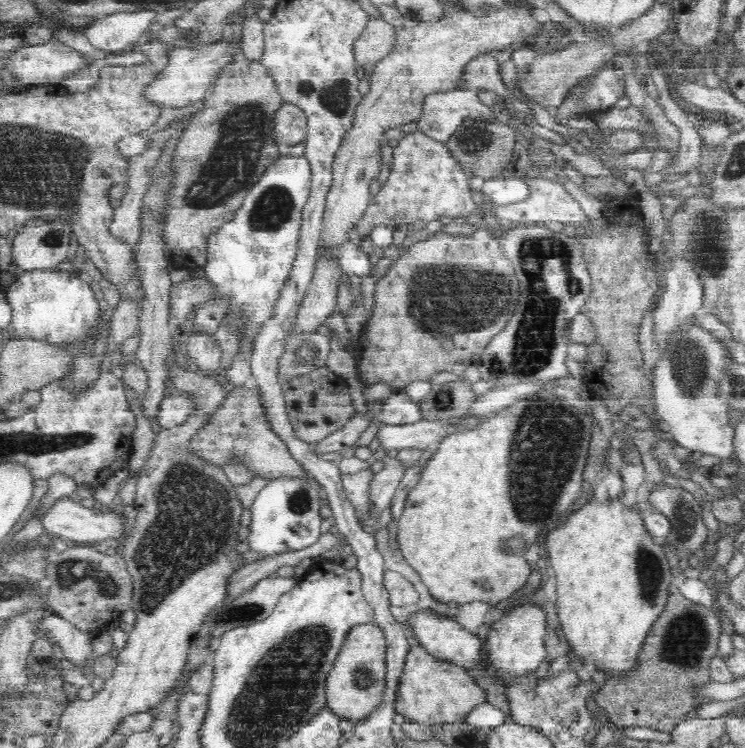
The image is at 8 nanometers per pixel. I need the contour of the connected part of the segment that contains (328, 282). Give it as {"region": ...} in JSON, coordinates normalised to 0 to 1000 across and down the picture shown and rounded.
{"region":[[[430,348],[423,354],[409,398],[397,412],[391,447],[424,444],[430,434],[436,433],[438,425],[452,414],[459,362],[448,356],[448,350],[438,348]]]}

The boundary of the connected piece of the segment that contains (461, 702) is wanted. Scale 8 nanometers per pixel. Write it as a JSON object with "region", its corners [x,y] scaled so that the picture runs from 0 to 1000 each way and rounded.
{"region":[[[553,862],[544,881],[538,912],[533,914],[533,955],[538,955],[548,964],[591,971],[592,967],[623,965],[639,944],[651,940],[654,929],[623,893],[585,881],[565,862]]]}

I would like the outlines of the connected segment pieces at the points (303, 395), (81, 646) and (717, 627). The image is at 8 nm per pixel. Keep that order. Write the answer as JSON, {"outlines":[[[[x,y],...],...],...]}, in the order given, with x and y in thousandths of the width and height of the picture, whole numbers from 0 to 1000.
{"outlines":[[[[439,492],[419,495],[413,500],[377,511],[377,516],[384,552],[397,584],[407,592],[427,592],[436,588],[443,580],[459,575],[467,561],[478,553],[463,507]]],[[[66,820],[62,825],[50,833],[50,846],[55,850],[60,850],[64,856],[70,854],[72,860],[83,868],[86,880],[95,884],[99,893],[113,893],[115,885],[119,884],[125,874],[123,849],[110,846],[105,840],[99,838],[97,833],[91,832],[81,822]]],[[[913,791],[897,798],[895,809],[883,829],[875,837],[872,848],[864,856],[856,874],[856,890],[840,906],[816,906],[804,925],[796,926],[795,934],[807,945],[807,952],[817,959],[824,973],[870,972],[883,977],[899,979],[905,969],[934,957],[936,951],[956,934],[940,929],[945,916],[956,912],[953,885],[965,877],[964,858],[972,838],[962,814],[940,810],[926,799],[918,799]]]]}

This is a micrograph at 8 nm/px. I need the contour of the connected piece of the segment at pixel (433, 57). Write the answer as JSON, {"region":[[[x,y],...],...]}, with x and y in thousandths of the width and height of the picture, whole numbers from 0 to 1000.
{"region":[[[682,8],[679,13],[658,13],[658,16],[631,16],[631,13],[615,13],[612,19],[604,19],[599,27],[592,27],[595,20],[585,27],[585,32],[564,32],[556,37],[556,43],[548,43],[548,35],[540,35],[540,24],[526,27],[523,32],[532,40],[532,59],[526,70],[518,78],[510,79],[503,86],[501,99],[497,106],[494,123],[486,127],[483,139],[478,142],[478,155],[475,155],[472,168],[467,171],[467,182],[451,214],[447,214],[446,230],[448,230],[448,243],[442,251],[440,263],[436,266],[438,286],[435,289],[435,302],[431,305],[435,313],[435,326],[462,326],[467,325],[467,307],[475,305],[475,299],[482,299],[487,291],[493,275],[499,270],[497,259],[497,246],[505,235],[510,235],[510,182],[518,171],[533,171],[534,166],[545,166],[553,160],[562,160],[568,151],[568,136],[580,124],[593,124],[596,122],[619,118],[621,114],[621,99],[626,98],[628,83],[639,75],[650,71],[662,71],[674,64],[682,66],[682,59],[695,59],[706,52],[706,48],[719,47],[722,28],[714,24],[714,19],[703,11],[695,8]]]}

